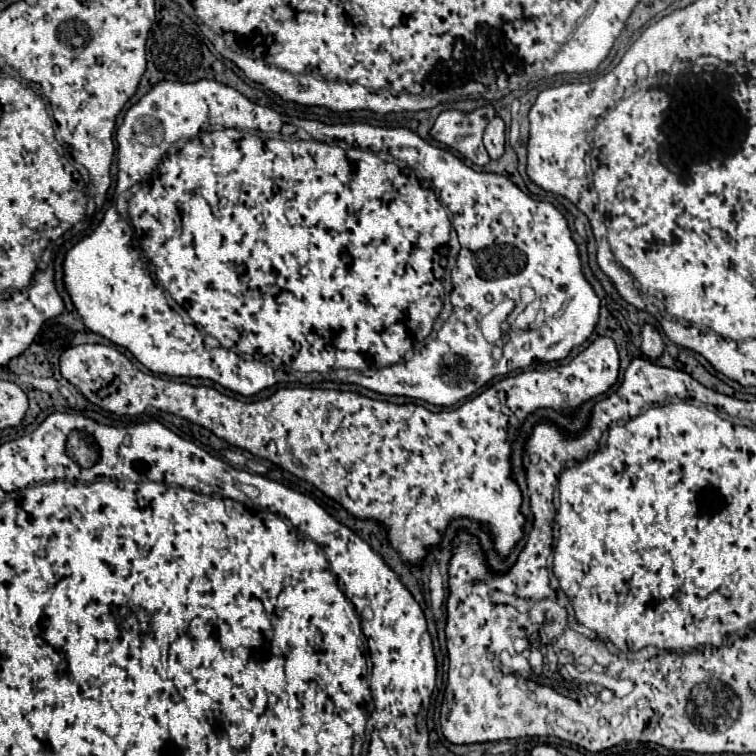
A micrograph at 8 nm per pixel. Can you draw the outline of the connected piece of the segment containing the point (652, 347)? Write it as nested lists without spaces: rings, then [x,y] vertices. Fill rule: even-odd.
[[[643,325],[641,337],[643,337],[643,343],[641,343],[643,355],[645,355],[647,359],[651,359],[651,361],[655,361],[657,357],[661,357],[661,353],[665,351],[661,333],[659,333],[653,325]]]

